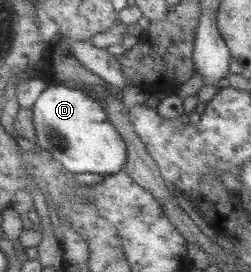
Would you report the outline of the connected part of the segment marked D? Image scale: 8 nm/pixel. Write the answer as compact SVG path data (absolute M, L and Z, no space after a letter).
M49 83L30 104L35 147L47 150L55 162L59 162L71 174L92 173L111 175L120 172L126 160L126 147L119 132L109 123L99 102L91 99L80 89L67 88L62 83Z

